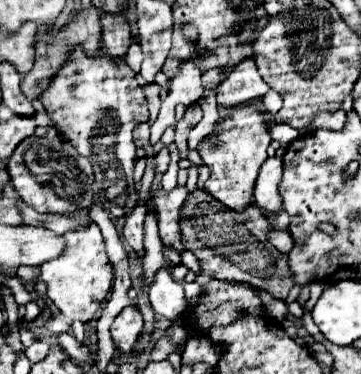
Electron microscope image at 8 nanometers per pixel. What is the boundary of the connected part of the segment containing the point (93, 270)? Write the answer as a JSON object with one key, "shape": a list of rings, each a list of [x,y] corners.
{"shape":[[[95,223],[79,225],[75,231],[65,233],[63,239],[67,241],[63,253],[51,261],[45,261],[43,265],[37,265],[39,277],[35,281],[25,281],[23,287],[33,299],[37,299],[35,283],[43,281],[47,285],[47,297],[59,307],[59,311],[65,317],[87,323],[95,317],[97,309],[101,307],[101,303],[105,301],[113,285],[113,269],[105,255],[105,243],[103,243],[101,231]]]}

